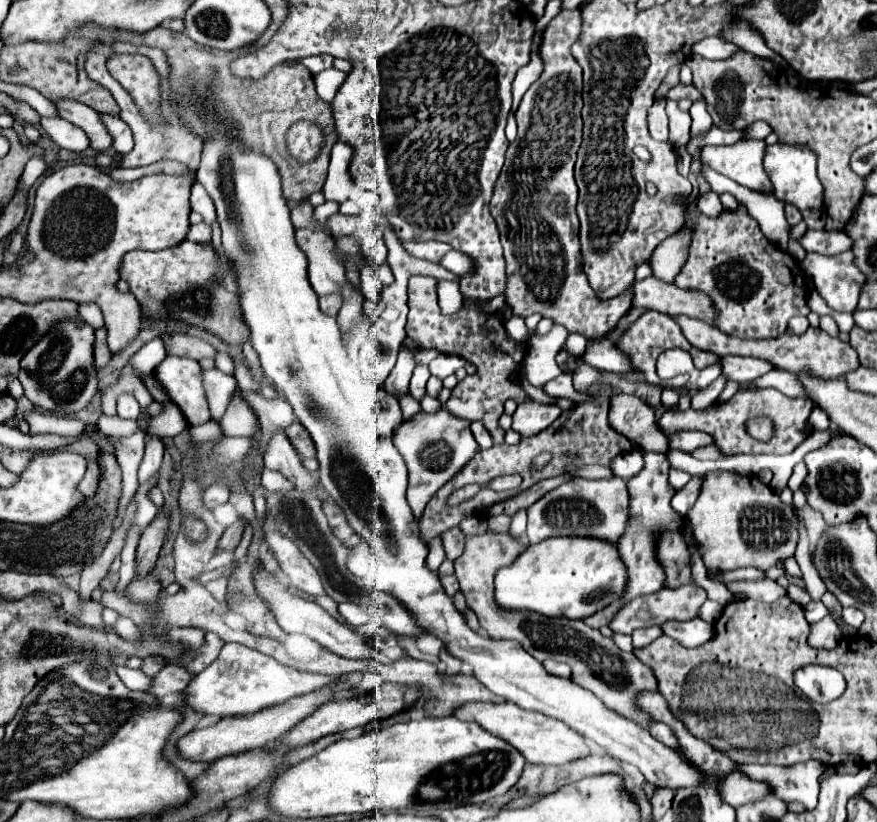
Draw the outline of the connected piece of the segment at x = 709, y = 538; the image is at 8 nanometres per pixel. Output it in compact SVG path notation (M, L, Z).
M724 471L706 473L704 480L696 504L688 510L688 522L708 570L728 572L742 566L766 570L794 556L800 536L798 518L768 484L756 476Z

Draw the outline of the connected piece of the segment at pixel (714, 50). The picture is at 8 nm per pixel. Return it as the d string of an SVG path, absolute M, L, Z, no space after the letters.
M716 36L704 38L704 40L700 40L700 42L696 42L696 44L692 46L692 54L698 54L698 56L702 56L702 58L718 56L718 60L730 58L730 54L734 54L734 50L738 50L734 44L724 42L724 40L720 40L720 38L716 38Z

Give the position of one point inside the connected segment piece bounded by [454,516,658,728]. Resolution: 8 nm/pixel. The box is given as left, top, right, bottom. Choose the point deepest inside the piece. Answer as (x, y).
(598, 665)

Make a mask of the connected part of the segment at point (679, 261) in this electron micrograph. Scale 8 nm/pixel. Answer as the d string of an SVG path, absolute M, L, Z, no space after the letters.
M690 222L674 236L666 238L666 242L658 244L658 250L654 250L650 258L650 266L654 270L654 276L665 282L674 282L674 278L680 274L682 266L688 258L688 248L692 240L694 228L690 228Z

